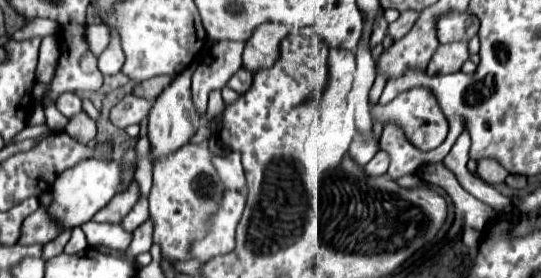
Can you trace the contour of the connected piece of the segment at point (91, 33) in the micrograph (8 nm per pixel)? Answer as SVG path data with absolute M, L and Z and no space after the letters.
M85 25L85 39L87 39L87 45L89 45L91 53L93 55L99 55L103 51L103 47L107 47L107 43L109 43L107 27L101 27L101 25Z

